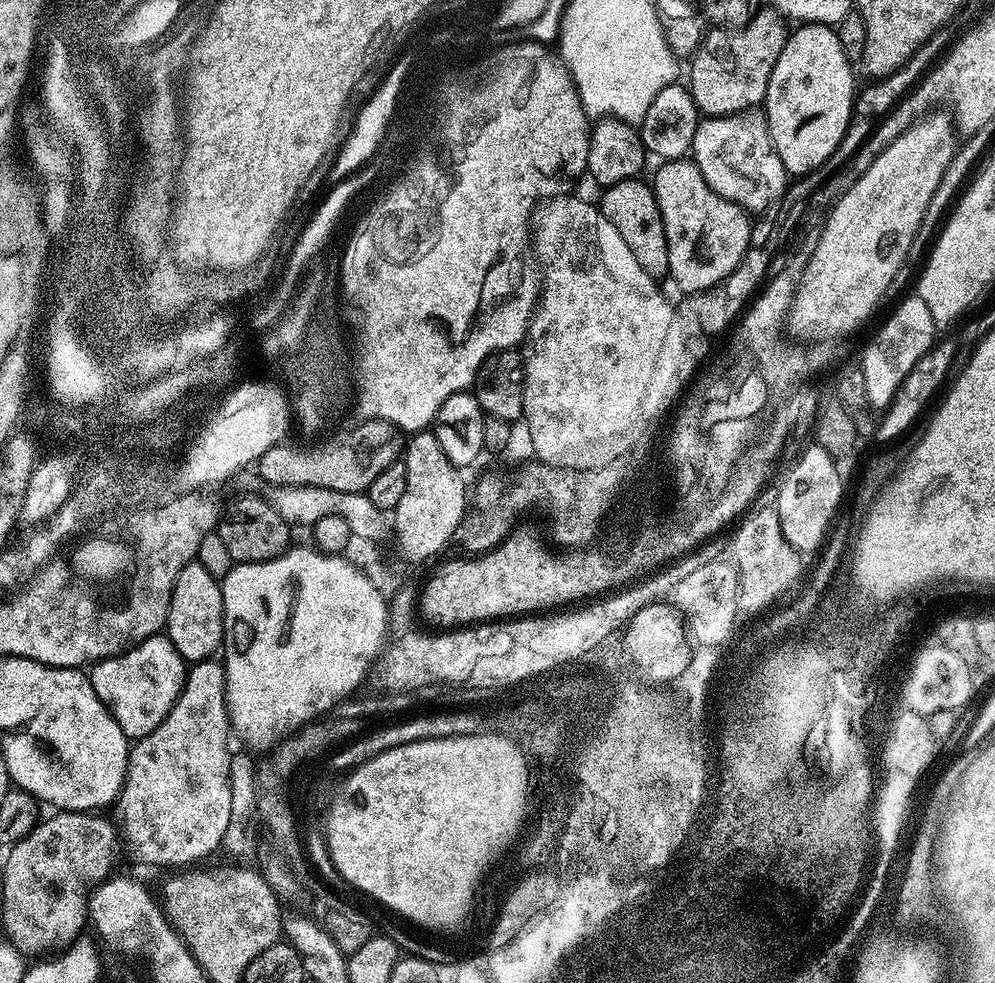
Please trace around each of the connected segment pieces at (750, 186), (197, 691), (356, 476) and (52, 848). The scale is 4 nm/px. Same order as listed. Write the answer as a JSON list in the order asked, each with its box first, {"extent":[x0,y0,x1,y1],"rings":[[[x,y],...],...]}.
[{"extent":[689,109,790,213],"rings":[[[749,109],[730,116],[703,117],[696,125],[689,151],[707,185],[749,213],[763,213],[787,191],[790,176],[773,148],[763,109]]]},{"extent":[118,658,231,870],"rings":[[[209,658],[207,660],[195,661],[187,669],[184,677],[184,685],[180,691],[180,697],[174,702],[170,714],[160,723],[153,732],[142,739],[135,741],[131,745],[128,753],[128,770],[124,779],[124,789],[120,792],[118,809],[120,816],[124,819],[122,824],[123,839],[136,851],[136,856],[140,860],[145,860],[148,864],[161,864],[162,867],[180,870],[185,866],[196,866],[204,860],[212,851],[219,849],[223,842],[223,834],[226,826],[230,825],[230,804],[231,804],[231,786],[228,782],[228,759],[230,747],[228,748],[228,736],[230,737],[230,721],[228,719],[228,703],[226,702],[226,678],[224,677],[224,665],[219,659]]]},{"extent":[258,419,406,493],"rings":[[[361,419],[349,432],[333,431],[330,448],[322,450],[283,449],[276,444],[258,461],[260,476],[273,489],[312,486],[322,490],[367,493],[370,482],[386,470],[386,466],[401,459],[406,440],[399,429],[381,420]]]},{"extent":[2,810,122,956],"rings":[[[63,810],[55,811],[51,813],[52,816],[44,821],[39,821],[35,827],[32,828],[30,834],[24,836],[18,841],[18,843],[11,845],[11,848],[2,870],[2,928],[3,933],[8,937],[9,940],[15,945],[17,949],[25,956],[33,956],[45,953],[42,952],[50,947],[58,946],[57,948],[65,947],[66,945],[73,943],[83,932],[81,932],[84,924],[87,923],[87,897],[86,892],[83,892],[80,884],[80,872],[86,872],[88,870],[100,870],[101,877],[109,877],[111,870],[119,852],[120,844],[122,846],[122,840],[120,837],[119,829],[108,820],[100,817],[103,815],[85,813],[85,812],[66,812]]]}]

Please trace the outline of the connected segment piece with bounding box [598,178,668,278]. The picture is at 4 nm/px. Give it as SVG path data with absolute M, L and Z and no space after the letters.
M640 178L618 180L607 185L604 197L598 200L598 207L605 218L614 222L618 234L622 234L626 246L638 258L638 266L646 270L646 274L657 278L668 276L668 247L666 246L666 230L662 226L662 214L658 210L656 195L652 192L651 183L640 181Z

